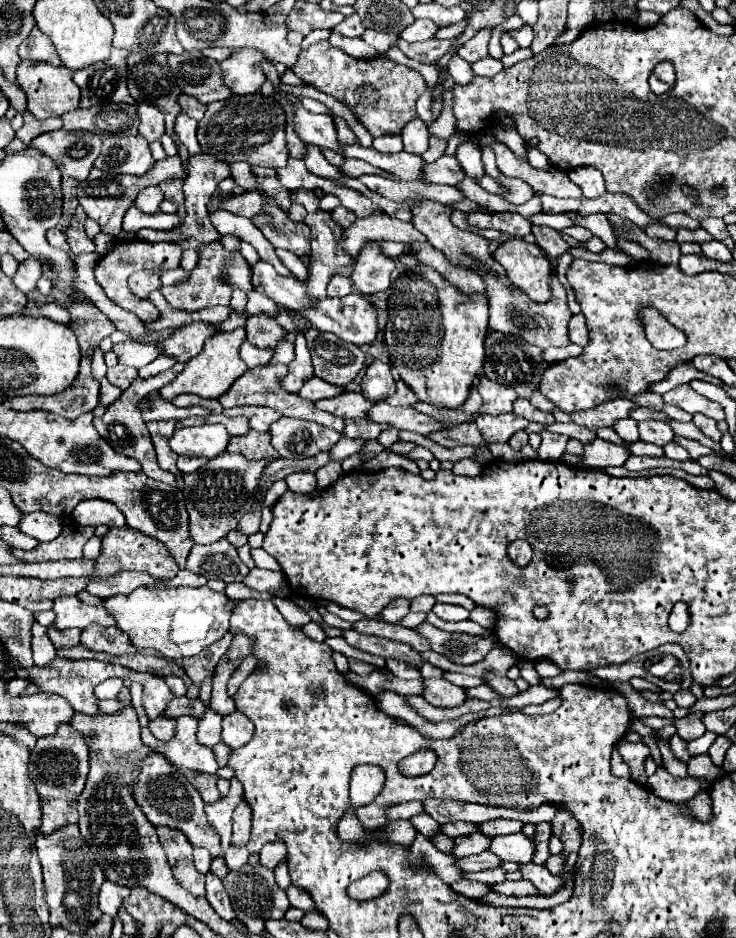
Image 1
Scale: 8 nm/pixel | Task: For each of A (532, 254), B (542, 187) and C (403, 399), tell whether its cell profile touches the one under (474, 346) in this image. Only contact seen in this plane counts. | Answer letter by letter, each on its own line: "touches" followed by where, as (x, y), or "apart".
A: apart
B: apart
C: touches (408, 387)

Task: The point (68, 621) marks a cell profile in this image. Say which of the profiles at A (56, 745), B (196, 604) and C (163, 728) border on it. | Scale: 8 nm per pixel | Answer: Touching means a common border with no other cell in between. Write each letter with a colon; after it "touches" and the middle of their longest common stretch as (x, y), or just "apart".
A: apart
B: touches (109, 613)
C: apart

